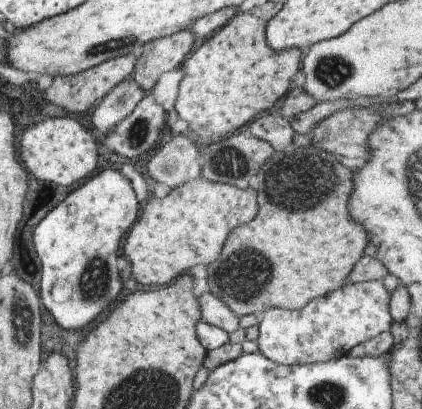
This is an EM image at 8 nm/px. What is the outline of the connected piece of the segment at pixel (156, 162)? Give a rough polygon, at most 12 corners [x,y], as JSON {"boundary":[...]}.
{"boundary":[[174,136],[147,162],[173,189],[201,174],[201,151]]}

